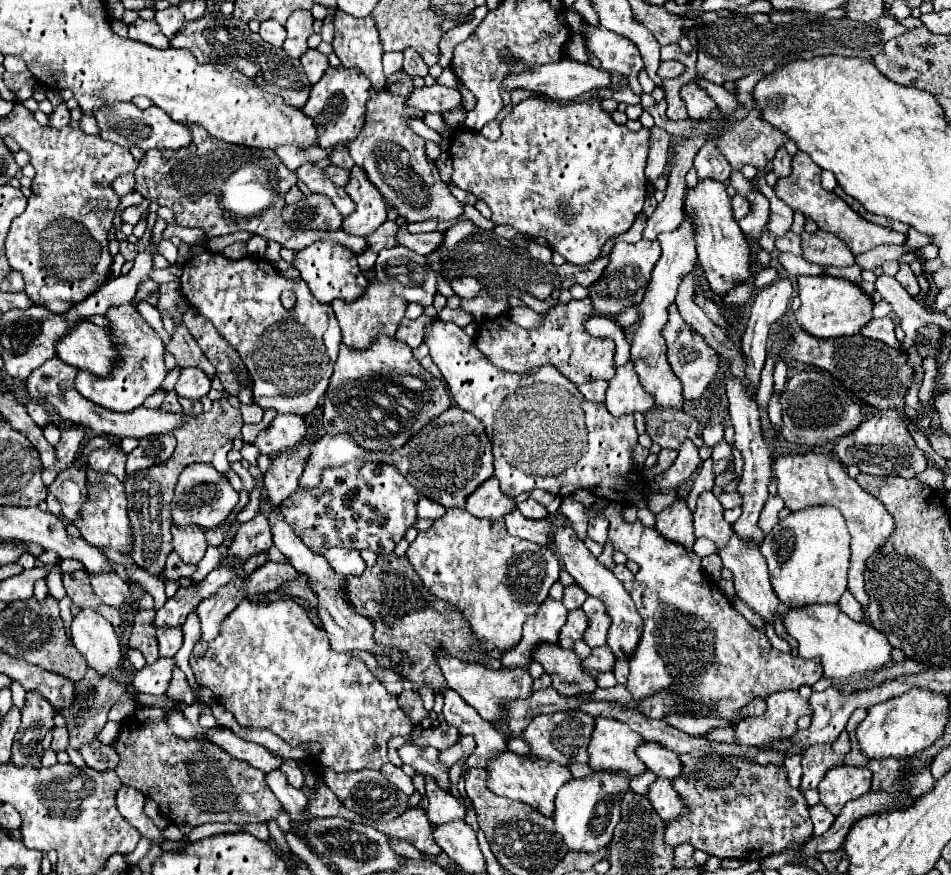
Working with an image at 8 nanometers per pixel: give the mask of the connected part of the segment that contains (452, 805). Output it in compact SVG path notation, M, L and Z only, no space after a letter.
M424 775L426 783L426 797L428 797L428 819L432 825L454 821L454 819L464 819L464 807L454 799L448 791L440 789L436 781L428 775Z

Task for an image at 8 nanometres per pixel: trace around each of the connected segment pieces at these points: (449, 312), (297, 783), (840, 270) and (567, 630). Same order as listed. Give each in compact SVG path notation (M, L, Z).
M444 307L444 309L440 311L440 319L442 319L442 321L452 321L452 323L456 323L458 327L466 327L468 323L474 323L474 317L472 317L470 313L466 313L462 307L458 307L458 309Z
M288 759L288 761L284 763L284 767L280 767L280 769L282 769L282 773L286 773L290 785L302 789L302 785L304 785L304 775L302 775L302 771L300 771L300 767L298 767L298 763L296 763L294 759Z
M850 265L850 267L824 267L824 273L832 275L832 277L842 277L842 279L848 279L848 281L856 281L856 283L862 281L858 265Z
M582 609L570 611L568 621L564 623L564 627L558 633L558 645L564 647L564 649L572 649L572 645L578 639L582 639L582 633L586 631L586 625L588 625L588 621L586 621L586 615L584 615Z

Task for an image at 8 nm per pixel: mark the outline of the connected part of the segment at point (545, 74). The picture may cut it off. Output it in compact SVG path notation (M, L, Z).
M562 59L558 63L550 63L550 65L534 65L530 71L526 73L512 73L508 75L502 83L500 83L500 91L506 91L506 93L512 93L516 89L528 89L528 91L534 91L534 93L540 93L540 95L548 95L552 99L574 99L590 89L604 89L610 85L610 75L608 71L602 71L602 69L596 69L592 65L586 65L586 63L576 63L576 61L568 61L568 59Z

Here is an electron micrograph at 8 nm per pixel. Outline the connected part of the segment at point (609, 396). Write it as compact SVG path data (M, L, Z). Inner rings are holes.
M632 361L616 369L616 375L608 381L604 403L614 417L636 411L644 413L654 405L654 397L642 387L636 371L632 369Z

